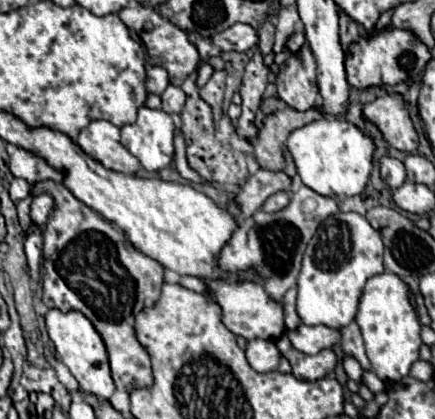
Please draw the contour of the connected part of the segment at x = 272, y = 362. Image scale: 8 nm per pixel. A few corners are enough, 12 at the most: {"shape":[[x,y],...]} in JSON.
{"shape":[[248,341],[246,359],[258,373],[278,369],[274,341]]}

